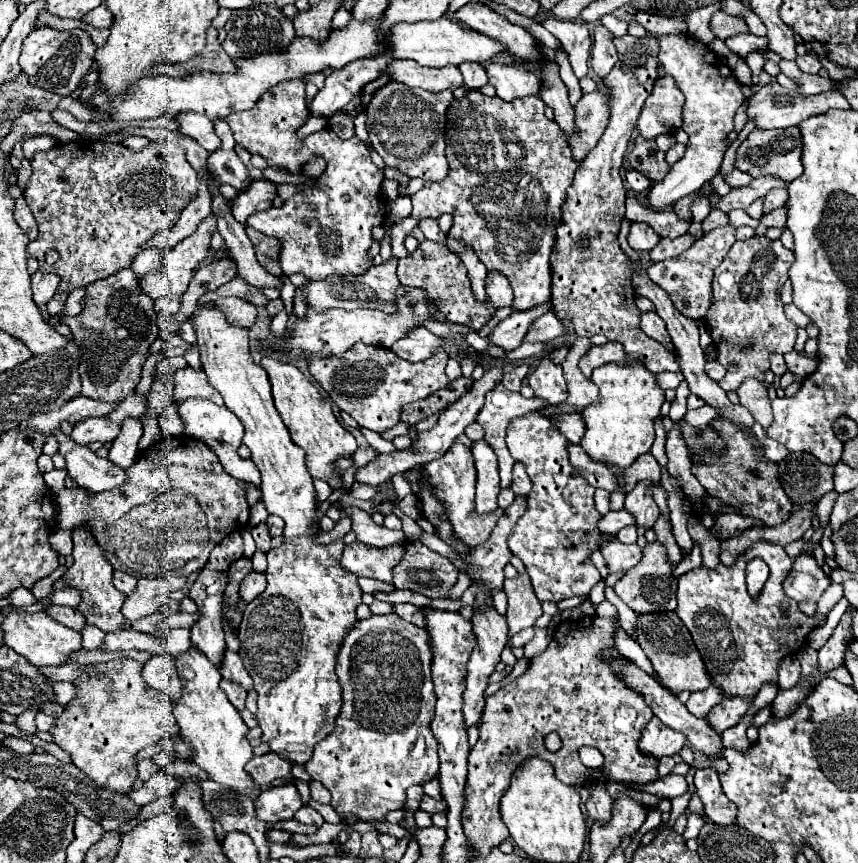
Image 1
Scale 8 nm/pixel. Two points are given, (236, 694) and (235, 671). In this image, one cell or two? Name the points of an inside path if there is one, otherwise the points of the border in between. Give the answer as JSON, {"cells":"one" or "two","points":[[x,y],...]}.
{"cells":"two","points":[[223,679],[235,682],[237,685],[242,686],[242,688],[244,688],[244,690],[247,692]]}

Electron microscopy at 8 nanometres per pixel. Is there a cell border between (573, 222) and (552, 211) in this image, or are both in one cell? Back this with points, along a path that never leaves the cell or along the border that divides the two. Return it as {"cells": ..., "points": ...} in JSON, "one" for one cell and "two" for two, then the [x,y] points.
{"cells":"two","points":[[552,256],[556,243],[556,230],[563,222],[563,205],[564,202],[567,202],[568,188],[572,186],[572,182],[575,179]]}

